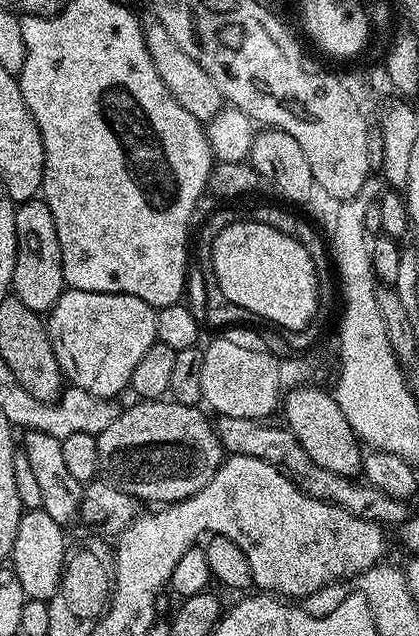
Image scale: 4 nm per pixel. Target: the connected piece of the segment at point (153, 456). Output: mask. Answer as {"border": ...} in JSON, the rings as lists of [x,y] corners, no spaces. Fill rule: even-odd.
{"border":[[[140,399],[135,403],[137,405],[130,406],[125,413],[124,410],[117,412],[110,427],[106,427],[106,431],[102,431],[96,438],[103,476],[123,493],[144,503],[185,501],[190,495],[202,491],[202,487],[206,487],[206,483],[214,479],[214,471],[218,471],[220,462],[226,456],[213,422],[204,418],[205,410],[171,399]]]}

